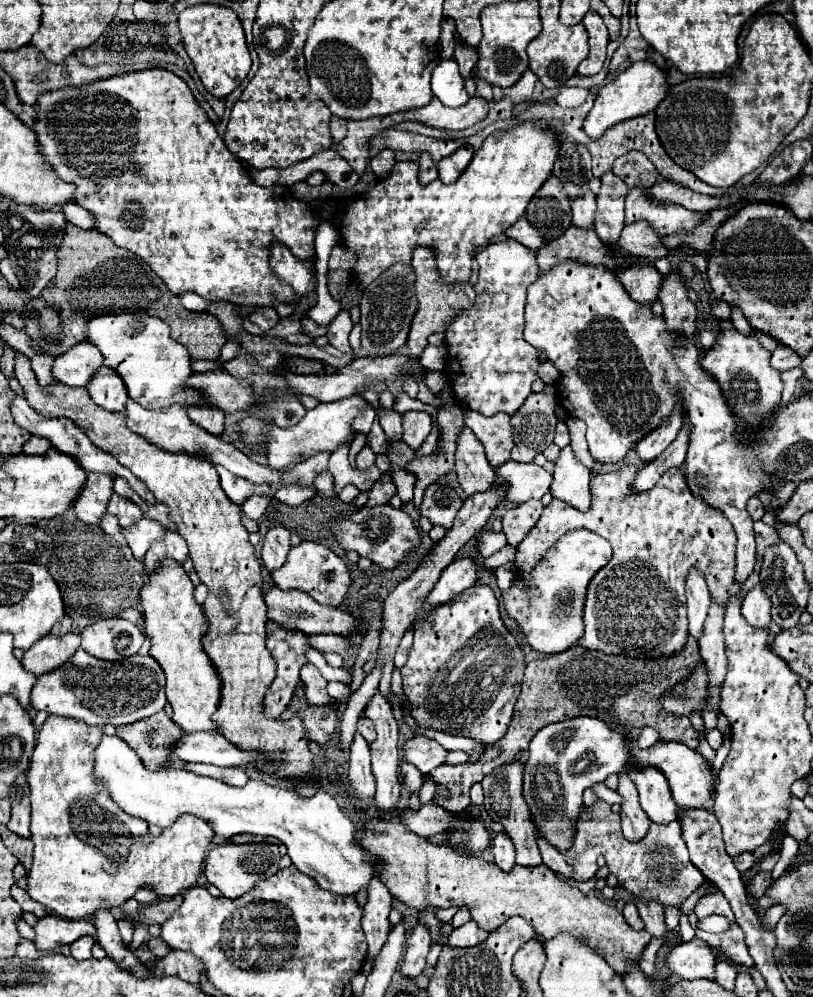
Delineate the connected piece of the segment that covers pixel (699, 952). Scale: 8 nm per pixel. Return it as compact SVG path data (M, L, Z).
M696 937L692 941L676 945L666 959L666 967L672 973L678 973L680 979L714 981L716 979L714 965L716 965L716 957L714 957L710 945Z

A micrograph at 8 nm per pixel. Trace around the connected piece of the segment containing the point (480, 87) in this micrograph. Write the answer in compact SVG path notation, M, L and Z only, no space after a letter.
M472 71L472 79L476 83L476 91L480 97L484 97L488 103L492 103L492 85L490 83L484 83L482 79L476 77L476 71Z

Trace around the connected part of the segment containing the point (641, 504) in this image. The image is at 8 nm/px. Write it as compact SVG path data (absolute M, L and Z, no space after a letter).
M634 465L606 475L592 475L592 505L586 513L554 499L544 509L536 527L516 547L516 567L520 573L532 571L554 541L572 529L586 527L602 535L612 545L614 557L588 585L584 607L586 633L580 647L596 649L606 655L674 655L688 639L684 597L686 571L692 565L700 567L710 593L726 605L730 597L728 587L734 583L736 535L730 521L718 509L712 509L688 491L680 469L666 471L654 489L646 493L628 493L634 477Z

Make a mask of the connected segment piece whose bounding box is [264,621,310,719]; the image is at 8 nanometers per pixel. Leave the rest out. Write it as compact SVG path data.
M268 621L266 625L266 647L274 655L278 663L278 675L266 693L266 715L280 717L286 709L288 701L292 699L292 693L300 681L300 667L306 663L306 649L308 641L306 635L294 629L280 629L276 623Z

